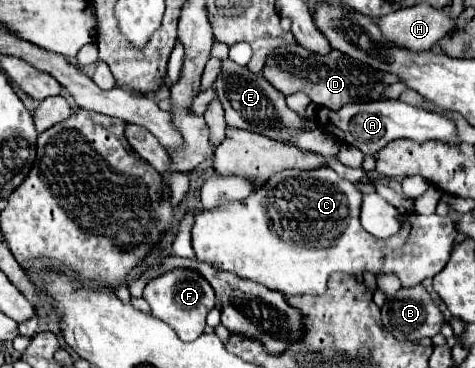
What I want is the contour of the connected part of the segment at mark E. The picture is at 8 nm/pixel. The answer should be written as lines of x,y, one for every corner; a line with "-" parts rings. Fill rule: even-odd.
230,59
222,61
222,71
216,79
216,93
224,105
226,123
230,127
248,129
248,131
266,135
270,139
286,141
286,143
292,143
290,133
286,133
286,129
314,129
310,121
302,123
302,117
298,113
294,113
292,109
288,109
284,95
280,91
276,91
262,77
262,73
252,73
252,71
248,71
248,67
240,67

